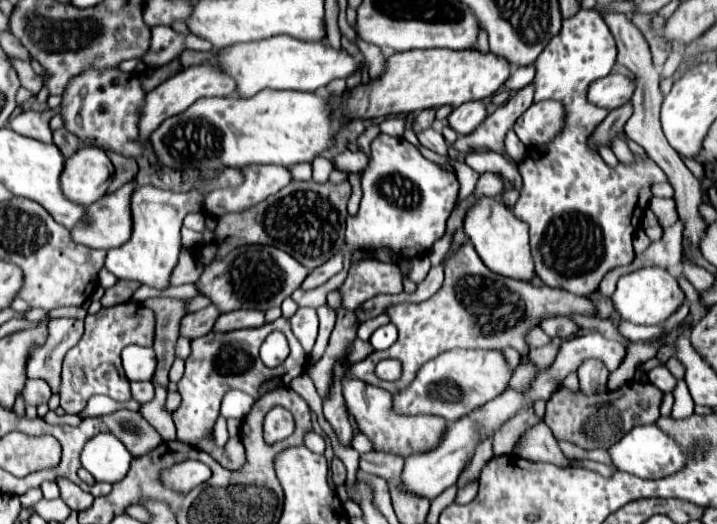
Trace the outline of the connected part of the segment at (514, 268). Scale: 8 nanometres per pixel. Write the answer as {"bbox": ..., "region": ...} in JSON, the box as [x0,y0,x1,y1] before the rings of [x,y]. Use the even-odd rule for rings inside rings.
{"bbox":[462,197,534,281],"region":[[[500,197],[476,199],[466,211],[462,229],[470,237],[484,265],[490,267],[494,273],[500,273],[512,279],[522,279],[522,281],[532,279],[534,263],[530,255],[530,245],[528,245],[528,225],[524,221],[518,221],[518,217],[514,217],[514,213],[502,203]]]}

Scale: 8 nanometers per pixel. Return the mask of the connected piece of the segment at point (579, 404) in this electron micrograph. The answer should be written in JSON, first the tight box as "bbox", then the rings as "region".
{"bbox":[544,383,662,449],"region":[[[626,383],[618,391],[608,391],[604,395],[584,397],[582,393],[570,393],[566,387],[554,393],[554,397],[546,403],[544,423],[552,429],[556,441],[568,441],[574,445],[582,445],[582,449],[610,449],[616,445],[632,427],[656,423],[660,413],[662,391],[652,383]]]}

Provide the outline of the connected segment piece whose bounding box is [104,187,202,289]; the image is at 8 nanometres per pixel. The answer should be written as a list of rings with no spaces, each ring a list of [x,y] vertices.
[[[136,187],[132,195],[132,237],[122,249],[110,249],[106,255],[106,269],[118,279],[138,281],[154,289],[168,289],[174,267],[182,251],[180,227],[184,215],[192,211],[202,211],[202,197],[198,191],[172,193],[156,187]]]

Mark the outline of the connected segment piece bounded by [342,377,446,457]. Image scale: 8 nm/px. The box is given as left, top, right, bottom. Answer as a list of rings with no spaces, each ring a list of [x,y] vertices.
[[[344,377],[342,393],[346,407],[350,409],[350,415],[356,419],[358,429],[370,437],[376,451],[388,451],[402,457],[410,457],[412,453],[434,449],[434,445],[440,441],[442,431],[446,429],[446,419],[436,415],[398,415],[394,411],[392,395],[380,387],[366,385],[358,379]]]

